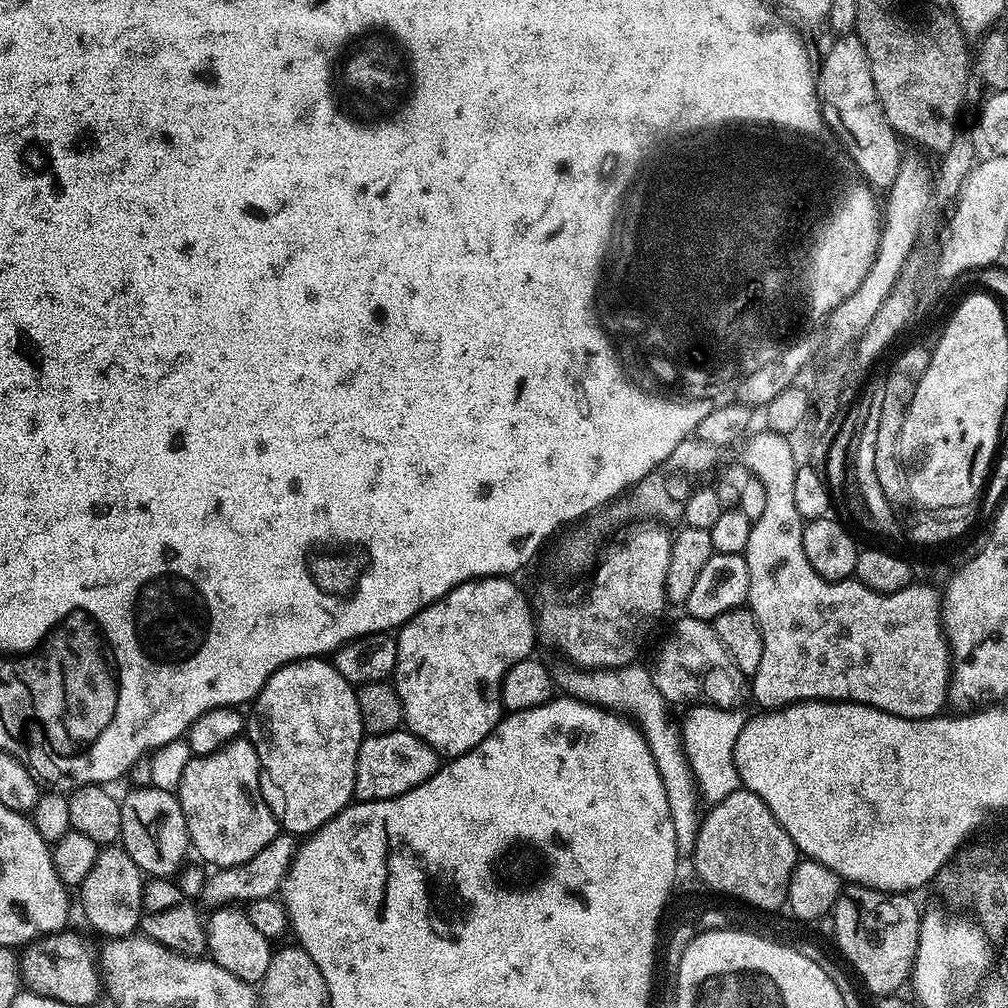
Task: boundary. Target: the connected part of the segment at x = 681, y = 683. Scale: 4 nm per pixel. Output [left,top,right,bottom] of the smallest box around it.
[650,614,749,709]

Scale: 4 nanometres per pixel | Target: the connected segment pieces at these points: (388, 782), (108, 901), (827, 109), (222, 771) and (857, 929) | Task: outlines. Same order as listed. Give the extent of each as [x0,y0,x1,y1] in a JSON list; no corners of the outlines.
[[355,730,437,800],[78,846,145,938],[816,32,901,190],[178,738,278,869],[831,884,922,997]]

